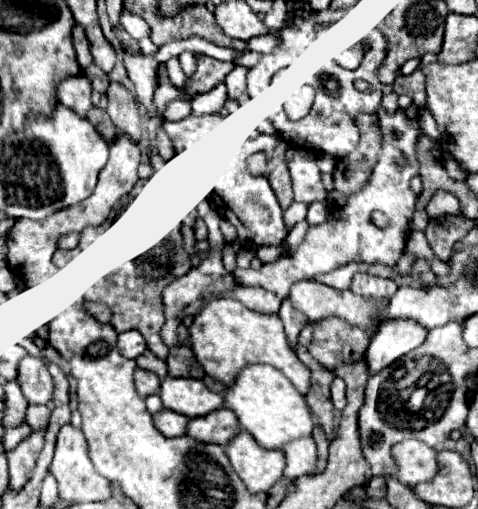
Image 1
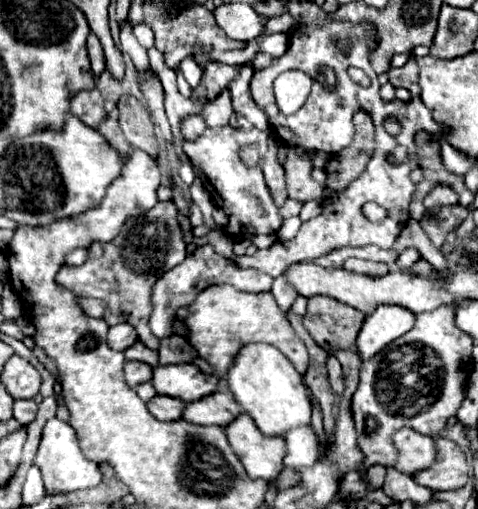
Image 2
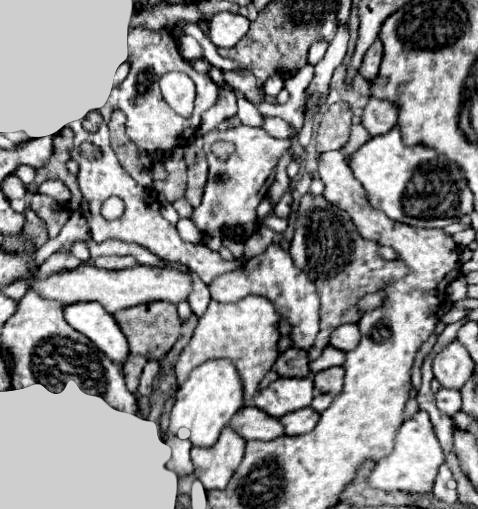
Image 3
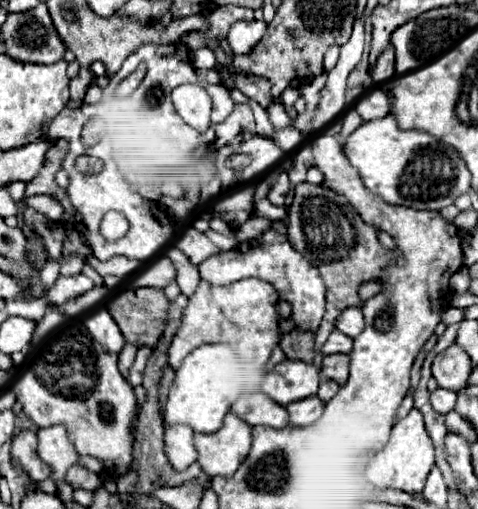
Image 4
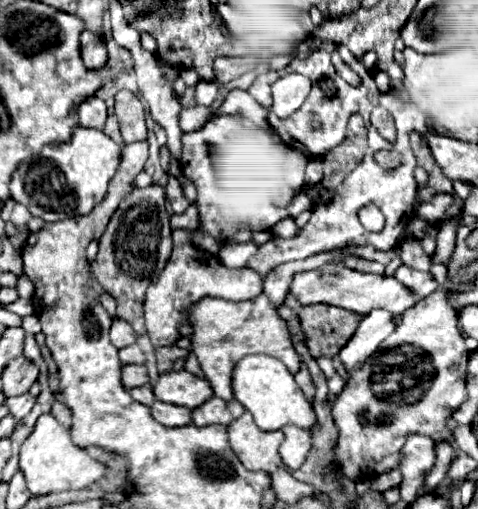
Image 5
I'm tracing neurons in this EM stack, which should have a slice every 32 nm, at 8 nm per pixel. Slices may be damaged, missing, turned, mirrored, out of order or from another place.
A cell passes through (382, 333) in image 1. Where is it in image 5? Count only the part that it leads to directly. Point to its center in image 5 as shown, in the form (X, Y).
(375, 328)

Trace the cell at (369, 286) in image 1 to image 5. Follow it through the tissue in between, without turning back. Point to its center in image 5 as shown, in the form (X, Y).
(354, 263)

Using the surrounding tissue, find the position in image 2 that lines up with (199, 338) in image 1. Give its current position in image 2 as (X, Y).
(192, 324)

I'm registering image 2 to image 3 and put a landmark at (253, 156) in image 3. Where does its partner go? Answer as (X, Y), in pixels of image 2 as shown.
(222, 161)

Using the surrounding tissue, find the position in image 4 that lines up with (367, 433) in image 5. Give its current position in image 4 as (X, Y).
(103, 430)

